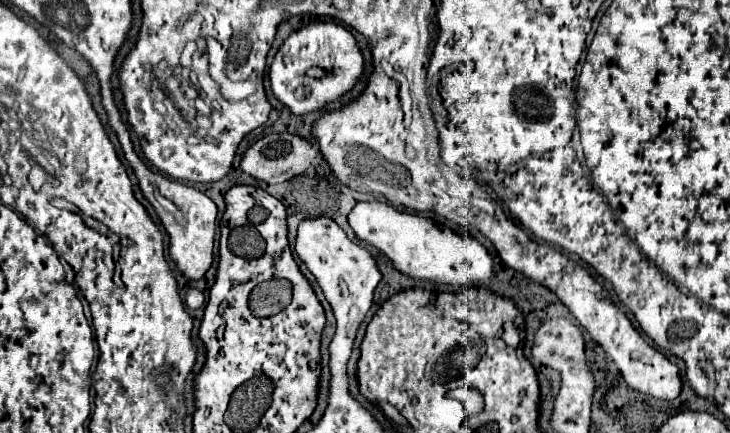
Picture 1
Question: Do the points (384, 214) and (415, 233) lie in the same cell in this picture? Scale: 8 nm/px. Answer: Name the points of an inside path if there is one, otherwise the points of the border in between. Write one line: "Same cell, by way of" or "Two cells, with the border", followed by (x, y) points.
Same cell, by way of (399, 229)

